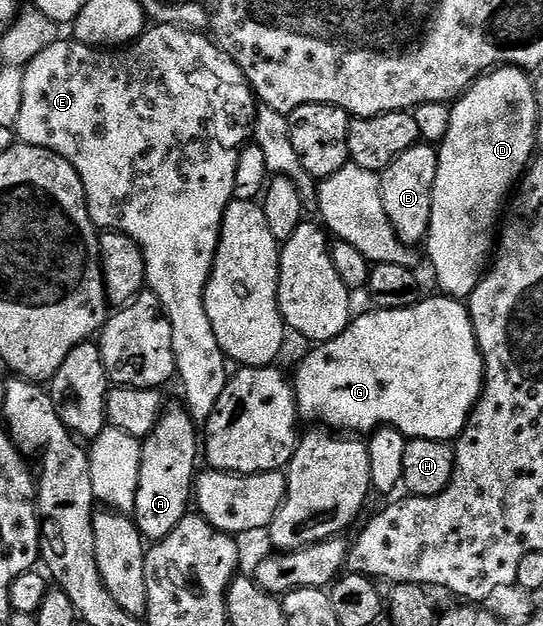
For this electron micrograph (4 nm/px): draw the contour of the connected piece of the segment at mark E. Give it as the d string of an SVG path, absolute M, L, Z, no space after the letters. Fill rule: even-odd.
M154 24L149 27L143 33L142 37L137 42L131 42L129 46L125 48L99 48L97 46L85 46L82 42L75 42L73 40L50 40L45 43L46 46L34 59L31 57L29 61L25 63L22 72L22 99L20 100L20 116L16 123L16 131L18 130L17 141L27 146L35 146L36 148L48 148L52 152L56 152L60 156L64 156L64 160L68 160L68 164L72 164L72 168L76 168L76 172L80 176L80 180L84 184L84 192L86 193L86 203L90 209L90 215L94 221L95 227L102 232L113 232L115 234L123 234L128 236L132 240L136 240L136 244L140 248L140 252L144 252L144 268L146 269L146 286L149 293L156 296L156 300L160 300L160 304L164 308L164 312L168 316L168 320L172 324L172 352L174 353L174 368L176 371L177 381L182 381L182 394L185 405L188 407L191 418L195 423L205 424L212 416L212 412L216 408L216 400L220 400L220 392L224 392L228 381L228 359L225 352L220 348L220 344L216 340L216 332L212 332L212 320L208 320L208 312L206 311L206 285L210 279L210 273L214 267L214 257L218 251L218 241L222 235L222 221L224 220L224 212L230 203L235 201L234 197L234 185L236 184L236 160L238 154L242 151L243 146L247 145L252 138L252 127L254 125L254 115L256 113L256 95L253 90L250 89L250 82L244 76L244 72L238 67L236 63L231 60L222 47L217 42L211 40L205 33L195 32L193 30L184 30L180 26L164 26L161 24Z

